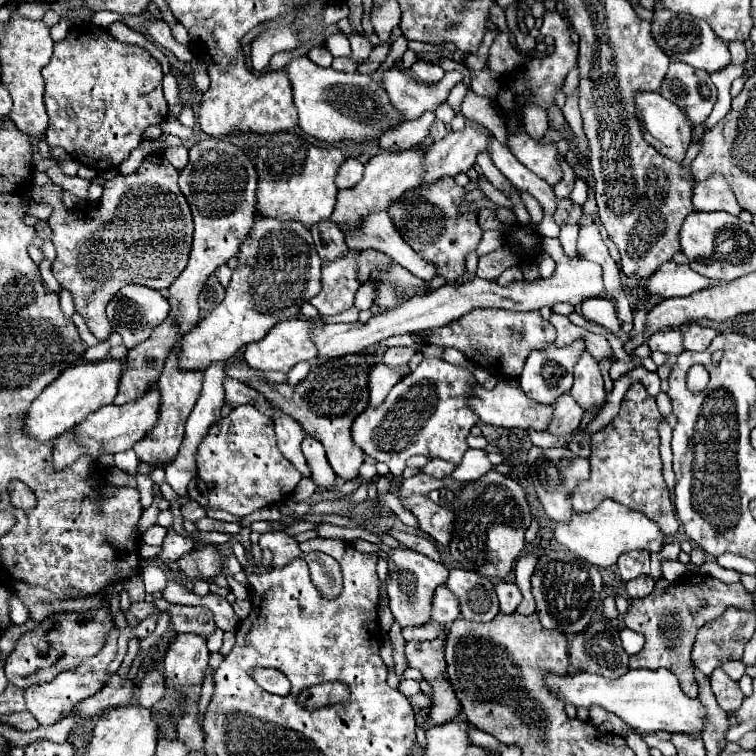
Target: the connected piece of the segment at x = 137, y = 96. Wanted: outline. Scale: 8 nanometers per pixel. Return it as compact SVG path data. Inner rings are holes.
M92 23L72 25L68 37L54 45L50 63L42 69L46 81L44 103L50 115L46 139L50 145L62 147L78 163L94 167L96 171L116 169L132 149L142 143L142 133L148 125L162 123L168 115L168 105L162 95L162 67L142 47L116 41L106 29Z

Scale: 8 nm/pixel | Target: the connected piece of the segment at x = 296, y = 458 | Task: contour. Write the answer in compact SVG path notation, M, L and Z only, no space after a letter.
M280 409L276 411L276 441L278 441L278 449L282 451L282 455L300 471L302 477L310 477L310 467L304 459L304 455L300 453L300 423L296 423L292 417L284 415Z

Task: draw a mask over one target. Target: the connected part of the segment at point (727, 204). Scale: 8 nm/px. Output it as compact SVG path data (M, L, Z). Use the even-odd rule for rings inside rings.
M712 173L710 179L696 183L692 201L696 211L726 211L730 215L740 215L742 211L730 185L726 185L726 179L722 179L720 173Z

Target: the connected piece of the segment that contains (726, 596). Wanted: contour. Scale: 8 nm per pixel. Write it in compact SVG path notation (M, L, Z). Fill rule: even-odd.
M694 575L684 577L684 581L666 581L658 579L654 591L648 597L632 599L628 613L624 617L624 625L636 633L642 633L646 643L644 649L636 655L630 655L630 667L632 669L670 669L682 685L682 691L688 697L698 695L698 683L694 677L692 667L692 645L696 639L698 629L720 617L728 607L738 607L742 611L752 611L752 595L742 587L742 583L726 585L714 577L708 575ZM706 601L706 605L702 605Z

